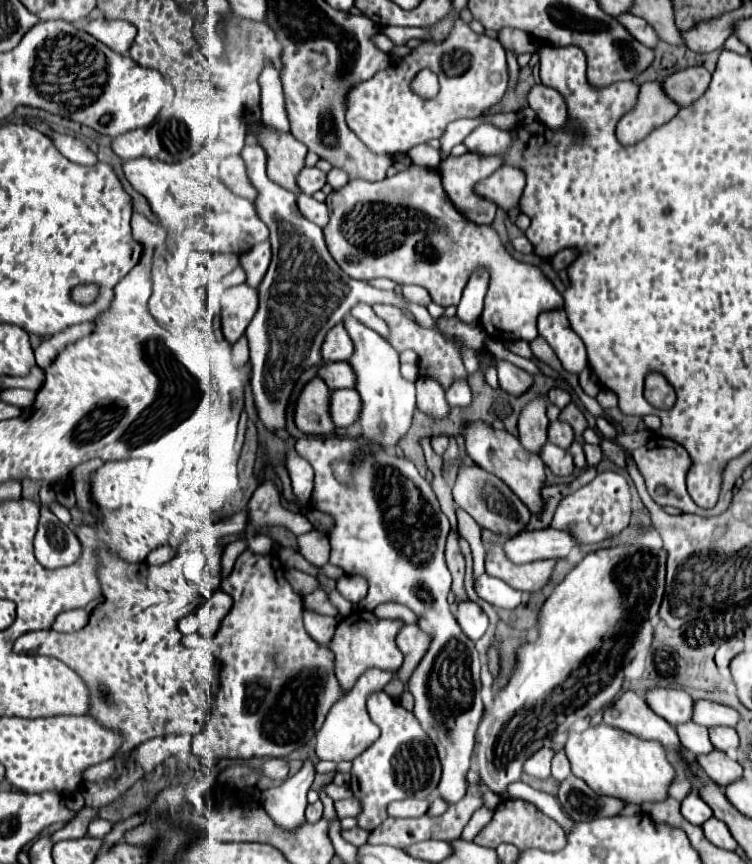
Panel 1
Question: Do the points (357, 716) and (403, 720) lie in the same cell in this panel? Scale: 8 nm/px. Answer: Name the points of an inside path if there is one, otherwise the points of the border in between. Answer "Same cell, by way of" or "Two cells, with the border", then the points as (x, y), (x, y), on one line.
Two cells, with the border (358, 756), (363, 754), (364, 750), (369, 749), (380, 737), (380, 729), (372, 722), (368, 714), (366, 700), (371, 693), (383, 690)

